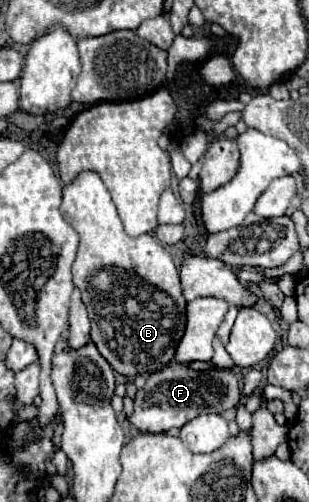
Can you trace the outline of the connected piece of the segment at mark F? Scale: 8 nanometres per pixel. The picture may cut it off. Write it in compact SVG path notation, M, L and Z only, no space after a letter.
M168 365L148 377L146 387L136 393L134 413L130 423L140 431L162 433L172 427L182 427L200 413L224 413L240 403L238 379L230 369L212 369L208 373L196 373L186 365Z

